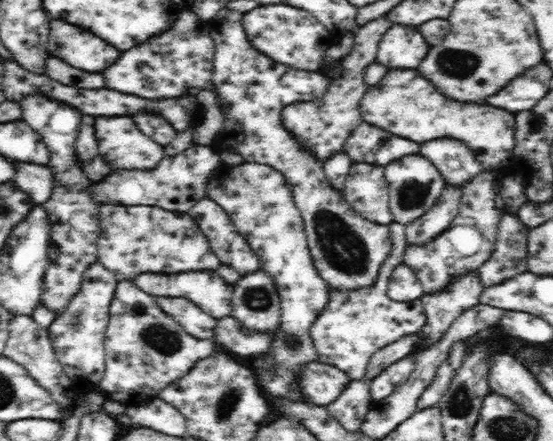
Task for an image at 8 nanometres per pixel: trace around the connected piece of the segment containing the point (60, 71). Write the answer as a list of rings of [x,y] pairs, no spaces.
[[[49,57],[45,61],[45,73],[63,85],[73,85],[73,87],[81,87],[81,89],[105,87],[105,77],[101,73],[87,73],[87,71],[75,69],[57,57]]]

